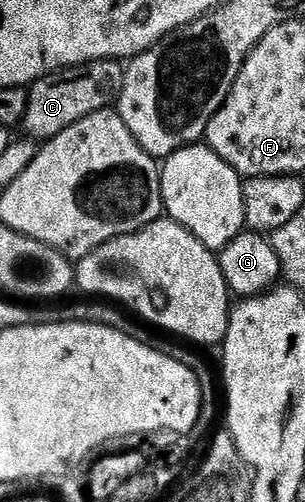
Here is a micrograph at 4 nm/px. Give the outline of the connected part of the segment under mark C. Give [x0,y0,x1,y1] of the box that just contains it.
[21,60,125,142]

